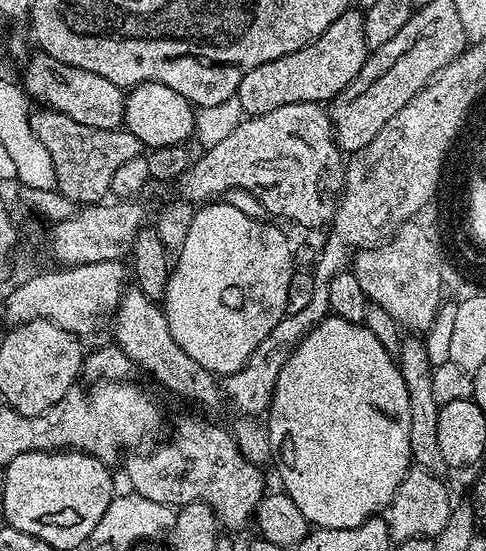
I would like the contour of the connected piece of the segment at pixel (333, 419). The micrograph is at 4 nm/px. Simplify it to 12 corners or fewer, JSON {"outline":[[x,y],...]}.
{"outline":[[328,315],[265,416],[315,528],[390,508],[409,390],[367,325]]}

